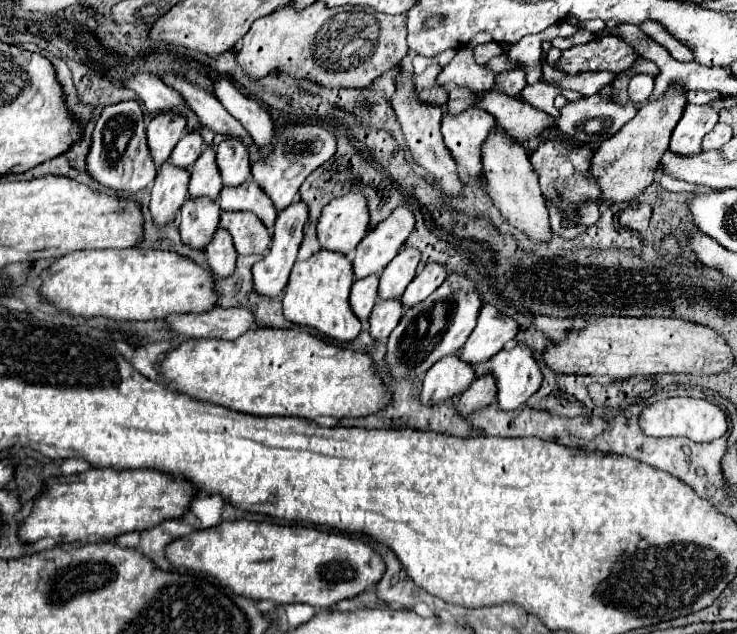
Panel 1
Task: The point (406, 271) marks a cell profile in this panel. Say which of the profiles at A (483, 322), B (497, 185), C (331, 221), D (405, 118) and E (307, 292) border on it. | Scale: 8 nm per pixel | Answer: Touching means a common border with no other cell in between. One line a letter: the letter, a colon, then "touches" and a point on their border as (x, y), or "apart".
A: apart
B: apart
C: apart
D: apart
E: apart

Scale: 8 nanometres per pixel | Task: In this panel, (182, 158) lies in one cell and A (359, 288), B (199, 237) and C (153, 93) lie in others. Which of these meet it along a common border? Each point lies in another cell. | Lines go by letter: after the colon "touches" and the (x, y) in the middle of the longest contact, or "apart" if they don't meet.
A: apart
B: apart
C: apart

